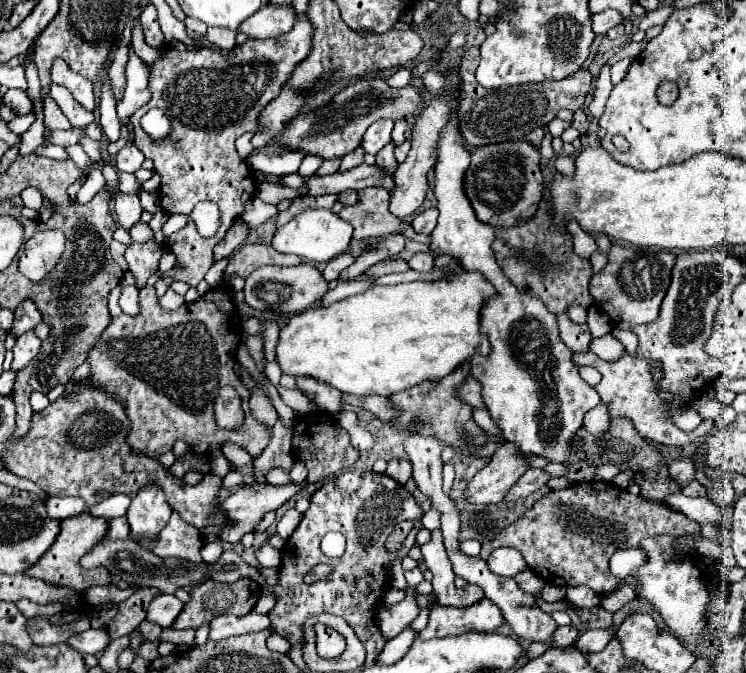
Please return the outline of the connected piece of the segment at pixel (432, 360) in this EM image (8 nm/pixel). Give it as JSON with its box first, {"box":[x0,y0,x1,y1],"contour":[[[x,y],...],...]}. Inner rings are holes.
{"box":[276,270,494,396],"contour":[[[466,270],[436,282],[374,286],[364,294],[344,298],[328,308],[310,308],[292,316],[280,330],[280,344],[276,348],[278,364],[284,374],[314,376],[340,392],[356,396],[392,396],[426,380],[438,382],[458,366],[470,362],[474,354],[490,354],[490,342],[486,334],[480,332],[478,322],[482,302],[486,302],[490,294],[494,294],[490,282],[486,282],[482,274],[466,274]]]}

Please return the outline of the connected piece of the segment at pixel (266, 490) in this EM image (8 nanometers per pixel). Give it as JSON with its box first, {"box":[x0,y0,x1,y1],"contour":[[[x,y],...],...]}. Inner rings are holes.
{"box":[220,482,308,542],"contour":[[[254,482],[252,486],[240,486],[238,490],[234,490],[222,504],[220,508],[226,512],[228,520],[232,522],[232,526],[228,528],[222,528],[222,534],[220,538],[224,542],[238,542],[246,532],[252,532],[254,526],[262,520],[262,516],[266,512],[276,512],[284,502],[288,502],[290,498],[294,498],[298,492],[302,492],[304,488],[308,486],[308,482],[300,482],[300,484],[294,484],[294,482],[288,482],[284,486],[274,486],[270,482]]]}

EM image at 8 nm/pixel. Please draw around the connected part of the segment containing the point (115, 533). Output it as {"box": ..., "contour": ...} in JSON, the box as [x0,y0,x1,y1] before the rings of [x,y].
{"box":[108,516,130,541],"contour":[[[126,516],[112,518],[110,520],[108,537],[113,541],[130,538],[130,526],[128,526],[128,522],[126,522]]]}

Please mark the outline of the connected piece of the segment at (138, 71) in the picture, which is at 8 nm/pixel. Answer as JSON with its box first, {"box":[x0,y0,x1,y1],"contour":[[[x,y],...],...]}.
{"box":[118,43,150,120],"contour":[[[131,43],[128,44],[128,64],[126,64],[126,92],[122,102],[118,104],[118,118],[124,120],[128,116],[132,116],[140,106],[144,106],[150,100],[150,92],[148,92],[148,68],[146,64],[136,56]]]}

